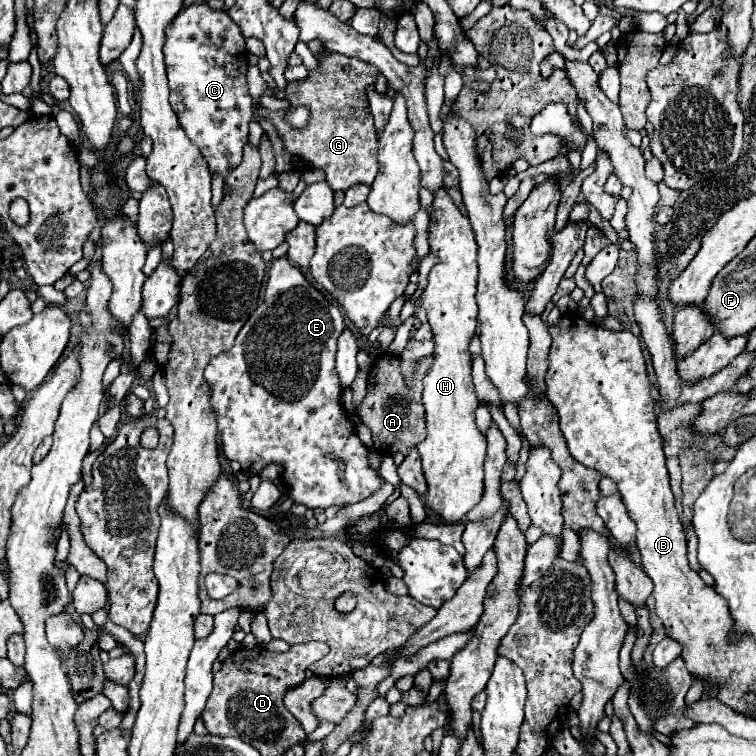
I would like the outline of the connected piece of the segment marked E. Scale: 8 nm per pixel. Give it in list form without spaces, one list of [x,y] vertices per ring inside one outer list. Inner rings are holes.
[[[285,256],[273,260],[271,268],[269,268],[269,278],[267,278],[267,288],[265,288],[265,300],[259,304],[259,308],[251,314],[251,318],[245,322],[245,326],[239,330],[235,344],[231,350],[223,352],[221,356],[215,356],[209,366],[205,368],[205,378],[209,380],[209,386],[213,388],[213,408],[217,412],[217,424],[219,424],[219,434],[223,440],[223,452],[229,460],[237,460],[241,462],[241,470],[245,474],[259,474],[267,464],[277,462],[283,464],[283,480],[285,486],[291,494],[291,498],[299,504],[305,504],[307,508],[329,508],[329,506],[343,506],[343,504],[355,504],[363,498],[367,498],[369,494],[373,494],[375,490],[381,488],[383,480],[381,476],[369,468],[367,464],[367,454],[369,450],[363,446],[363,442],[359,440],[353,422],[347,418],[343,406],[341,406],[341,388],[337,388],[337,370],[335,370],[335,350],[337,350],[337,338],[339,334],[345,330],[345,322],[341,316],[341,310],[329,302],[325,298],[325,294],[321,294],[313,284],[307,282],[307,278],[301,274],[301,270],[297,266],[293,266]],[[345,462],[345,472],[341,472],[339,464]]]

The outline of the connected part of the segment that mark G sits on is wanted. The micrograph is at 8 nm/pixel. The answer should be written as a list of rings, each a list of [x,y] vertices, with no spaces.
[[[329,52],[329,56],[325,60],[319,62],[319,70],[311,72],[307,80],[303,82],[291,82],[287,84],[287,98],[291,100],[291,104],[295,106],[305,106],[309,108],[311,116],[309,116],[309,124],[305,128],[291,128],[285,119],[285,111],[271,111],[264,107],[259,107],[257,112],[261,116],[265,116],[276,127],[278,136],[285,142],[285,150],[291,154],[301,156],[309,166],[321,168],[327,174],[327,182],[333,190],[349,190],[351,186],[357,184],[367,184],[371,186],[377,170],[379,170],[379,162],[377,162],[377,130],[373,126],[373,116],[367,104],[367,94],[365,88],[369,84],[375,82],[377,78],[377,68],[373,64],[361,62],[357,58],[347,58],[341,56],[337,52]]]

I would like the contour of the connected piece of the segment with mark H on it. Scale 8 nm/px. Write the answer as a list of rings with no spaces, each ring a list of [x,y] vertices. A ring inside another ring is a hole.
[[[447,190],[439,192],[433,202],[429,246],[439,258],[429,274],[429,284],[421,296],[427,320],[433,332],[433,362],[423,378],[423,404],[427,412],[427,438],[417,446],[423,472],[429,484],[427,510],[441,518],[441,522],[461,522],[465,514],[483,496],[483,462],[485,436],[475,424],[475,410],[479,398],[471,378],[469,342],[477,330],[477,242],[471,232],[469,218],[463,216]]]

